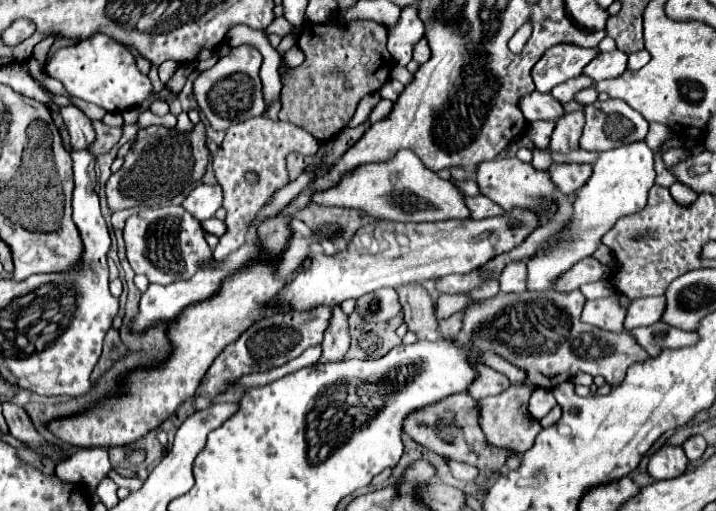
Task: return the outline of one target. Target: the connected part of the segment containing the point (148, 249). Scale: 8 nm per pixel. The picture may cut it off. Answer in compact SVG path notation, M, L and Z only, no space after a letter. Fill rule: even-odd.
M164 206L130 216L124 226L124 242L132 270L136 274L144 274L150 282L156 284L190 280L204 260L212 260L212 250L204 240L200 222L192 214L184 212L182 206Z

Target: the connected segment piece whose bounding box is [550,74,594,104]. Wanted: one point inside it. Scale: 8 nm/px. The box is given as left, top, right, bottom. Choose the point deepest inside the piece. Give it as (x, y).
(565, 92)

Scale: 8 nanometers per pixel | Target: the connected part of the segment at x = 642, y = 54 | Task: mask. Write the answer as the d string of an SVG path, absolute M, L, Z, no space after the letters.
M640 50L640 52L634 52L628 56L628 68L630 70L640 70L642 66L646 66L650 62L650 54L648 50Z

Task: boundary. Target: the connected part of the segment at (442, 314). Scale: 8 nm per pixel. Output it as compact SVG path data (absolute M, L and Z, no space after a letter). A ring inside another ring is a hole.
M440 294L436 300L436 318L438 320L446 320L452 314L464 312L470 304L476 304L478 300L472 300L468 296L452 296L452 294Z

